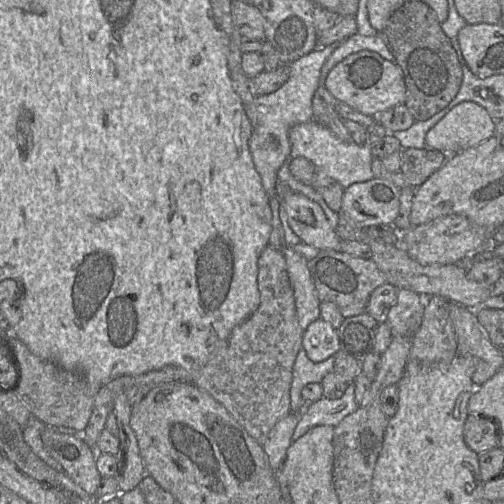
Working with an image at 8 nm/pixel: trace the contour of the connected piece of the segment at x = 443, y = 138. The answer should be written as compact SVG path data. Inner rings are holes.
M465 101L443 117L426 134L426 148L457 154L495 135L496 122L480 105Z

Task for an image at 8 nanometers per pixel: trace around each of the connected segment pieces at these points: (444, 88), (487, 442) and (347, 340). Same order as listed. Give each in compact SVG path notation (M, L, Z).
M409 1L398 8L379 34L404 74L406 85L405 105L416 122L426 121L446 108L458 94L463 72L450 38L444 33L436 12L422 1Z
M469 413L463 428L463 439L468 448L480 455L499 447L499 424L483 416Z
M366 312L344 318L337 328L340 351L361 362L374 347L379 320Z

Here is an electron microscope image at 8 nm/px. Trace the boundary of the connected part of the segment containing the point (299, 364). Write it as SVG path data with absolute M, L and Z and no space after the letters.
M301 348L296 356L290 386L290 410L292 412L302 411L305 401L301 396L302 389L309 383L321 383L324 376L333 371L335 358L331 356L326 360L314 363L305 350Z

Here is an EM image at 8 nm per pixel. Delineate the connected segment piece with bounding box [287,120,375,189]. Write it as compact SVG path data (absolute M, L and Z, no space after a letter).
M316 120L293 126L289 131L289 140L290 153L287 158L309 159L321 173L337 181L344 189L375 178L371 168L374 156L370 146L361 146L354 141L344 142Z

